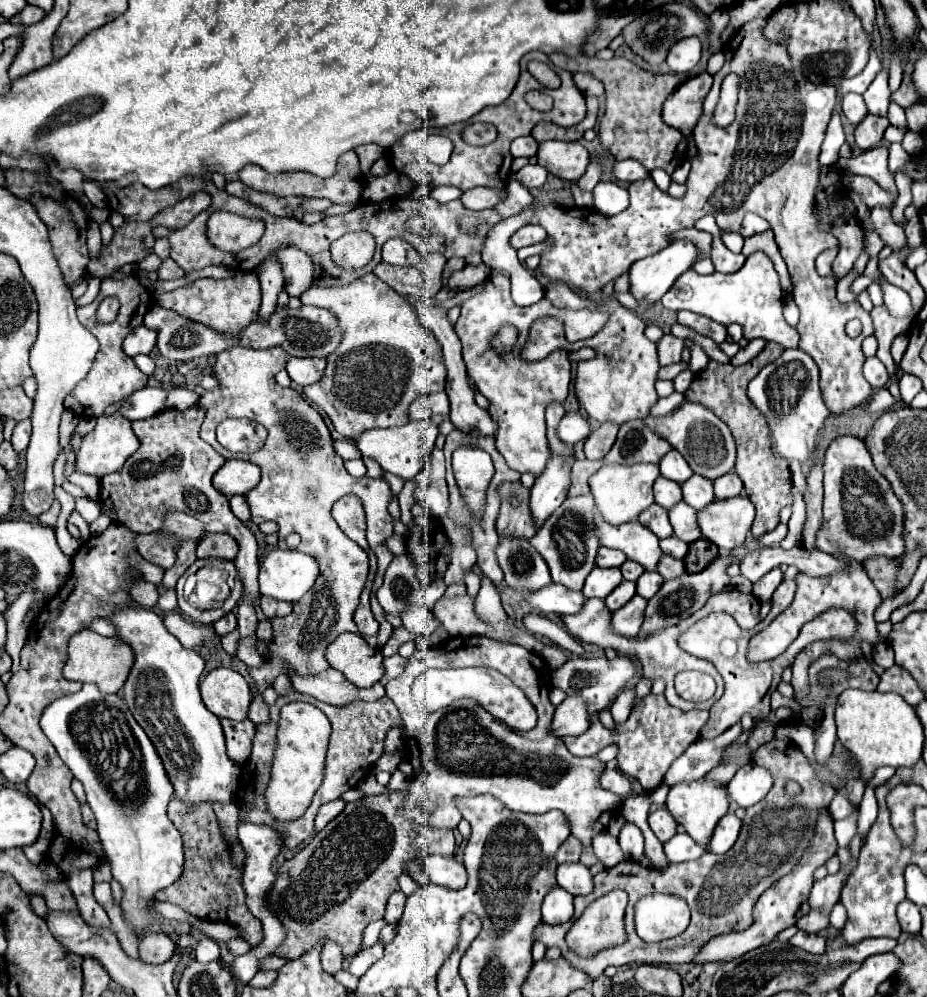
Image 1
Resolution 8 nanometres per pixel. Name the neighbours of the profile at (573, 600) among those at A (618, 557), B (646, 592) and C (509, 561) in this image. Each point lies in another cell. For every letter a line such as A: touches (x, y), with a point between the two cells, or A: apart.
A: apart
B: apart
C: touches (538, 589)

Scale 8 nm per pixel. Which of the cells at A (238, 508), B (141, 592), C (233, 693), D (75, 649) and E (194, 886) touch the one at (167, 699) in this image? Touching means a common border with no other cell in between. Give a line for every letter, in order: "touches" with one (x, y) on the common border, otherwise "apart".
A: apart
B: touches (143, 607)
C: touches (205, 704)
D: touches (133, 662)
E: touches (205, 803)

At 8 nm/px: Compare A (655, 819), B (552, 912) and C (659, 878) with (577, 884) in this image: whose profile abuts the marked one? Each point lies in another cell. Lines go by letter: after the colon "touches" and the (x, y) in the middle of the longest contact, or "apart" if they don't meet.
A: apart
B: touches (565, 890)
C: touches (589, 892)

